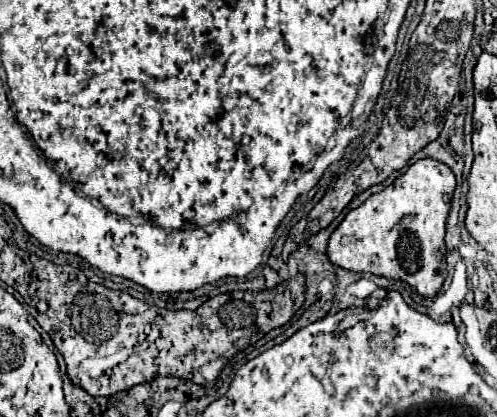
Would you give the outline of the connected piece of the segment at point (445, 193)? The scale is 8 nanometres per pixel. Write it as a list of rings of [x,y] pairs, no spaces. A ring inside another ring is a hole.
[[[433,158],[417,160],[407,168],[403,176],[399,176],[391,186],[383,188],[377,194],[371,194],[361,206],[349,210],[343,222],[335,228],[327,244],[327,256],[335,266],[341,266],[351,272],[369,272],[377,276],[385,276],[389,280],[405,280],[409,282],[421,296],[431,298],[435,296],[443,280],[447,276],[447,262],[445,262],[445,222],[451,208],[451,198],[455,190],[455,176],[447,164],[441,164]],[[403,216],[407,218],[407,226],[401,226]]]

